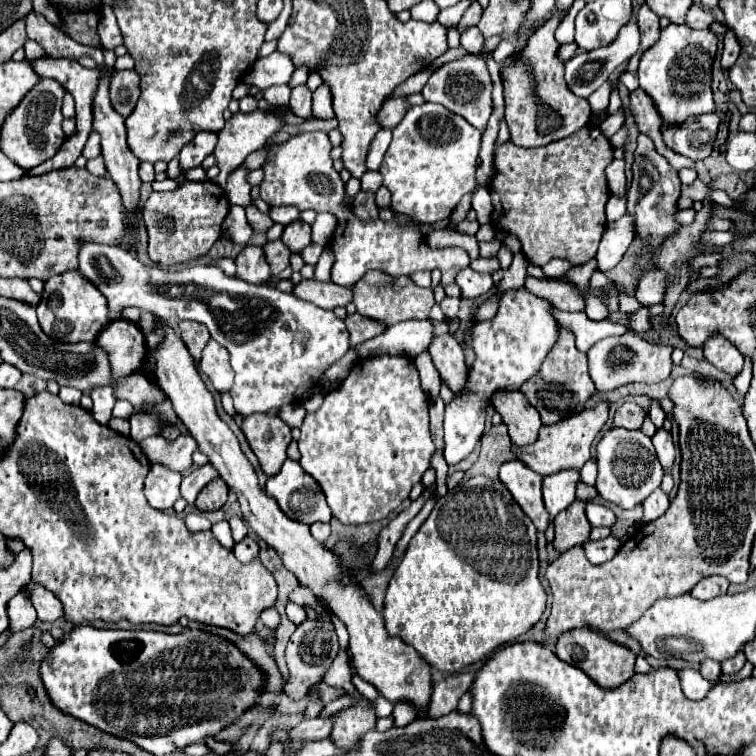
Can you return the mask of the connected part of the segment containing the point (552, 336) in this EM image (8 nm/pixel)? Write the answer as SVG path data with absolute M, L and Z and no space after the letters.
M525 288L505 292L499 300L499 310L495 318L485 322L473 322L465 342L475 352L475 362L469 368L469 380L461 396L445 408L445 462L449 466L467 458L467 454L479 442L485 428L485 400L493 396L495 390L517 390L523 380L539 372L547 352L557 340L557 322L549 314L551 304L529 294Z

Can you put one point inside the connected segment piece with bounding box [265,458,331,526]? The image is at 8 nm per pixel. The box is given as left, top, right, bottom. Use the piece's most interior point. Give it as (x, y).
(299, 496)

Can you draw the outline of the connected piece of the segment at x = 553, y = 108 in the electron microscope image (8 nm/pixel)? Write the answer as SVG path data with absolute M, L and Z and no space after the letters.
M549 18L527 41L524 58L507 60L503 68L503 96L505 120L511 130L511 142L521 148L539 148L549 142L561 140L589 124L591 108L585 98L569 92L563 80L563 62L557 58L559 42L555 40L555 28L561 18Z

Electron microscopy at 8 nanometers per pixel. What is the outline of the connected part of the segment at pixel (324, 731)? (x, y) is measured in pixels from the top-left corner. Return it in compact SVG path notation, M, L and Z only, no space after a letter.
M327 716L327 718L311 718L311 720L303 720L299 726L295 726L293 736L291 736L291 738L295 738L295 740L291 740L289 744L291 744L293 750L299 750L299 748L301 748L301 742L325 738L325 736L331 734L331 728L333 728L331 716Z

